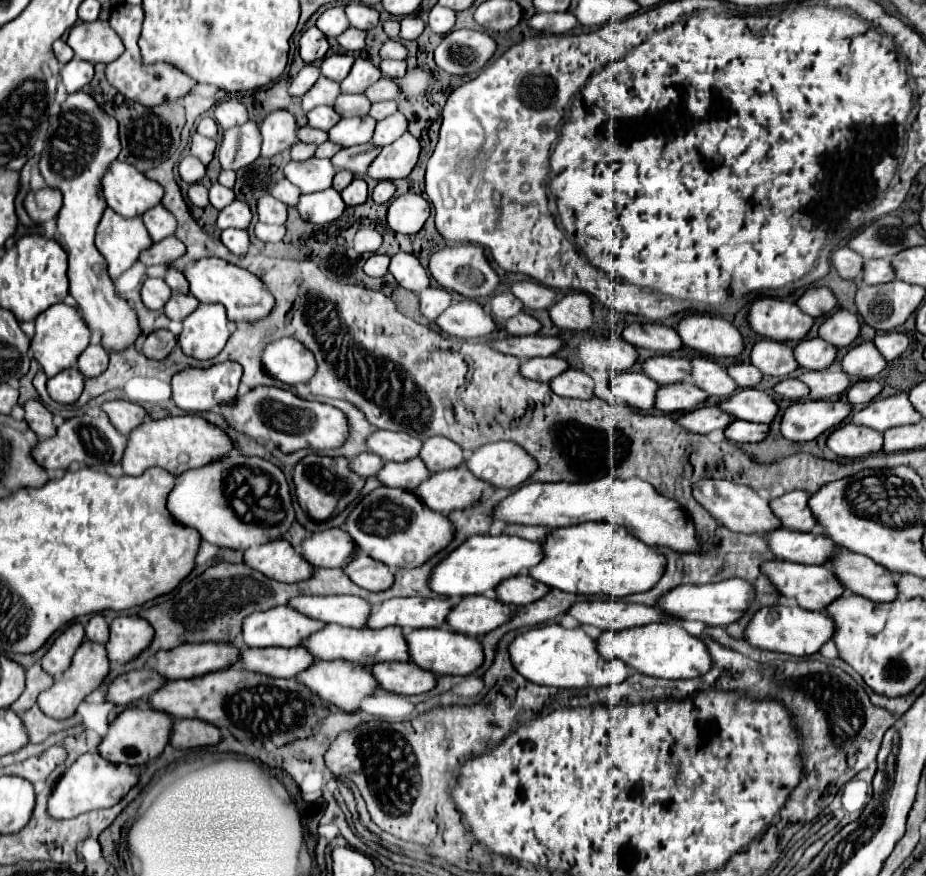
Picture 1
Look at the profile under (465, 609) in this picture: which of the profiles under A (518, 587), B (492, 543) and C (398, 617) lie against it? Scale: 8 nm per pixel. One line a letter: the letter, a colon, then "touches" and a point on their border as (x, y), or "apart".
A: touches (505, 603)
B: touches (469, 594)
C: touches (446, 613)

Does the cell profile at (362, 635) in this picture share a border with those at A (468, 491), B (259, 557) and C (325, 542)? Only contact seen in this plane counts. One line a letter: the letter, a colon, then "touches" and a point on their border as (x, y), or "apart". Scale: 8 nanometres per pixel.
A: apart
B: apart
C: apart

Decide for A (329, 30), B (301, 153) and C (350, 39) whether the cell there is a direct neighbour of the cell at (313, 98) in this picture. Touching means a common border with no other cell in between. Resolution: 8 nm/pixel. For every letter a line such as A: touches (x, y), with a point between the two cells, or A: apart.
A: apart
B: apart
C: apart

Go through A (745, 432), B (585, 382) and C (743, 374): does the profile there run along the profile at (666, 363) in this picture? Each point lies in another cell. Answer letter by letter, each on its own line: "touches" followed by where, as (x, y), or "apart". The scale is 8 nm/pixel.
A: apart
B: apart
C: apart

